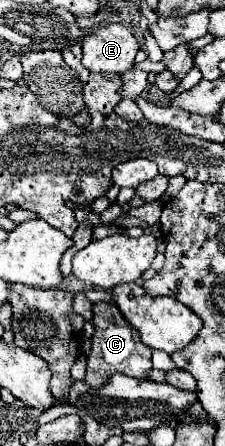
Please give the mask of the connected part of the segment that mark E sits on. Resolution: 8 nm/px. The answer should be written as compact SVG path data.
M110 23L104 27L94 29L92 33L86 33L82 39L82 49L84 49L84 57L82 57L82 65L94 73L100 71L110 71L110 73L126 73L134 67L134 57L140 49L136 37L122 27L120 23Z

